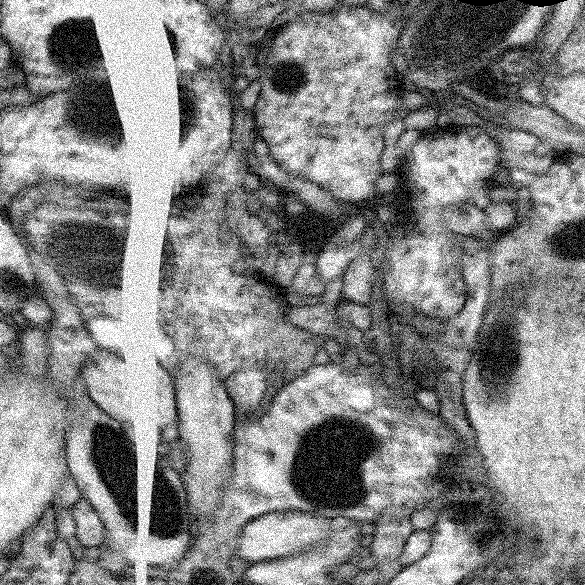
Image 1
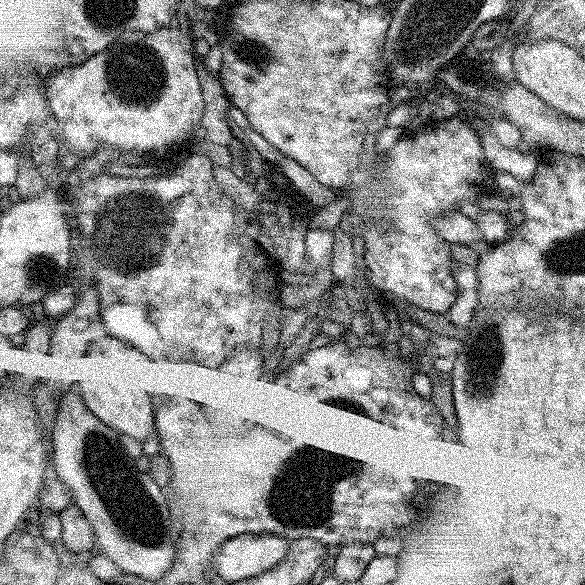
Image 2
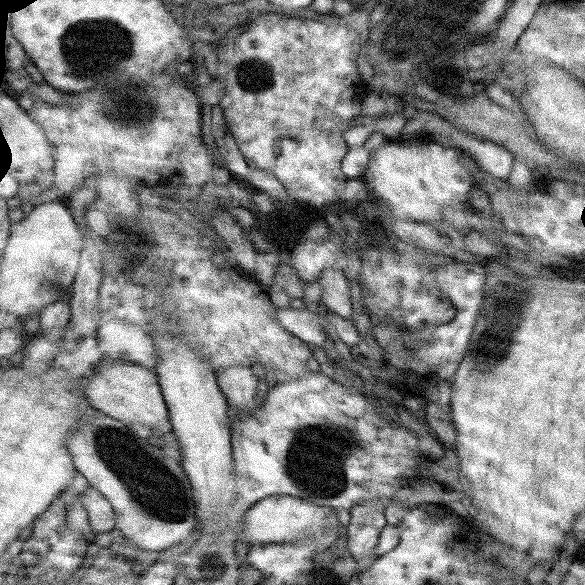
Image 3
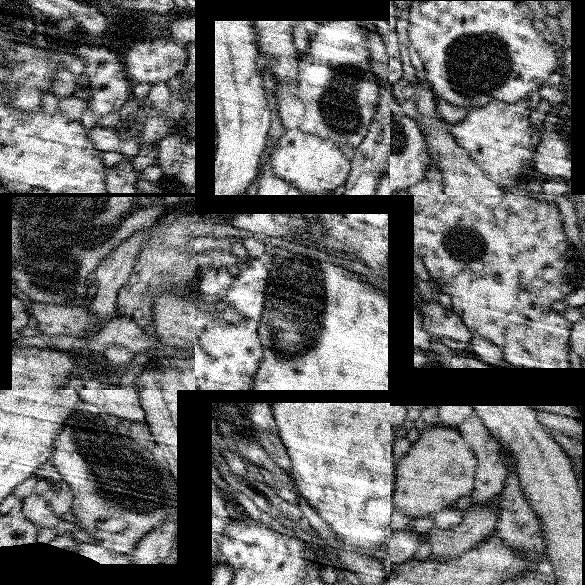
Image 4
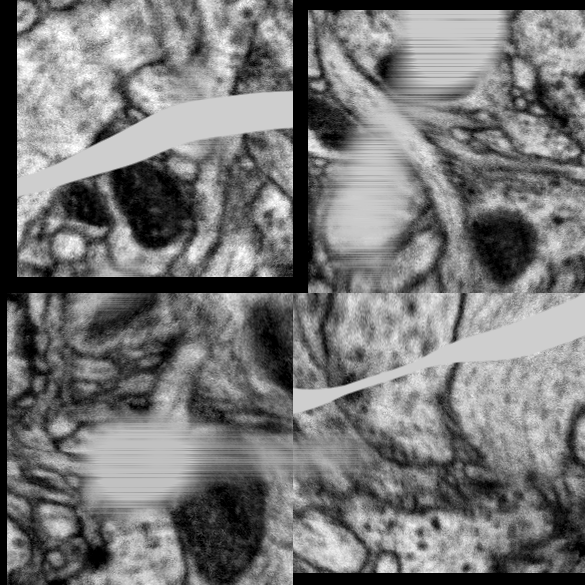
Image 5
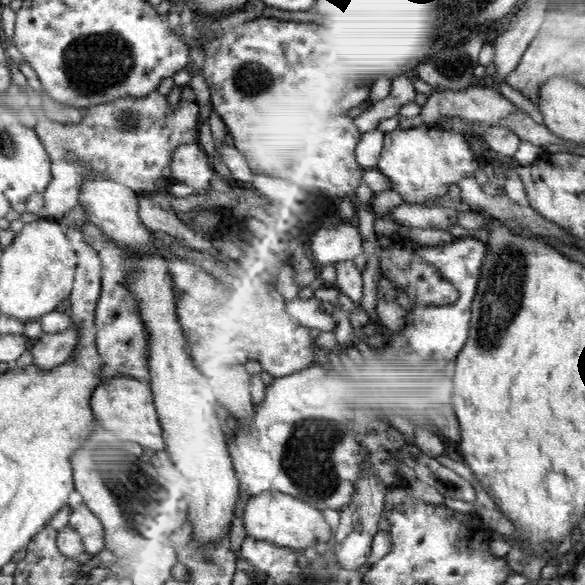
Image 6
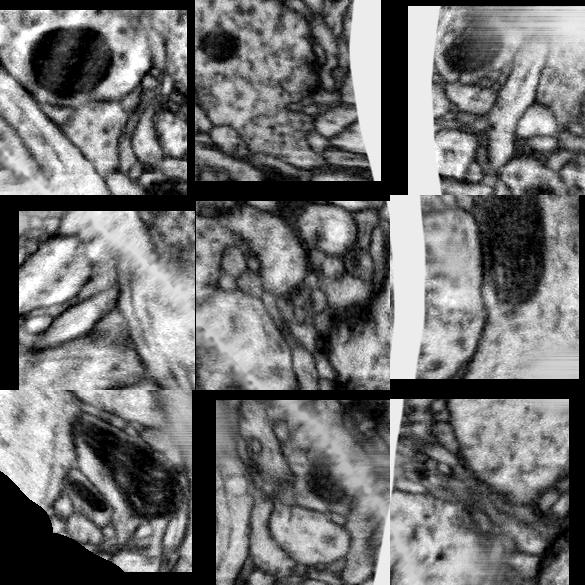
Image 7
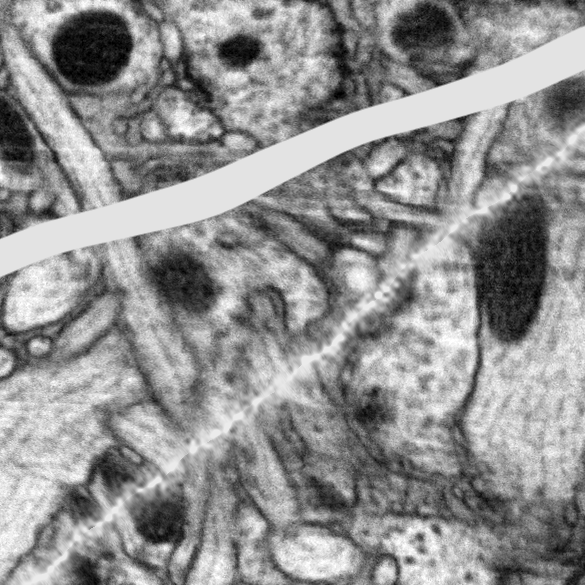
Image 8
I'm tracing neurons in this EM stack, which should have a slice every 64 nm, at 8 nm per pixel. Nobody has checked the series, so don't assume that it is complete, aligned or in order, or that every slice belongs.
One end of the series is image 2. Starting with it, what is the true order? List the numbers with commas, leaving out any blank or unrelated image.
2, 1, 3, 6, 4, 7, 8, 5

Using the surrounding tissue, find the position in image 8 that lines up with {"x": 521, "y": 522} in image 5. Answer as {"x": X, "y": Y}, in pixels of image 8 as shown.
{"x": 526, "y": 535}

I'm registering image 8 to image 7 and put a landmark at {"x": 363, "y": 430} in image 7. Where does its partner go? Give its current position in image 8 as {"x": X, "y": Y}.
{"x": 375, "y": 439}

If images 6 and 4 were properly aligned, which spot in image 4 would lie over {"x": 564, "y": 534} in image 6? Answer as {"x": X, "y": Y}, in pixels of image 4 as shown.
{"x": 384, "y": 560}

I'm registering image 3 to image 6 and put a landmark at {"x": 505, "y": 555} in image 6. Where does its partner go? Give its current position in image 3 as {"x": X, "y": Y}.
{"x": 495, "y": 559}

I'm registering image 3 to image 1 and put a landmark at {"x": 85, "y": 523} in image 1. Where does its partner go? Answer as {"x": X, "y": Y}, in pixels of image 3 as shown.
{"x": 96, "y": 508}

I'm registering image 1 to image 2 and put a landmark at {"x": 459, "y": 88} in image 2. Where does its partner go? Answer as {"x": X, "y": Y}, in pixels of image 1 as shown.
{"x": 480, "y": 102}

